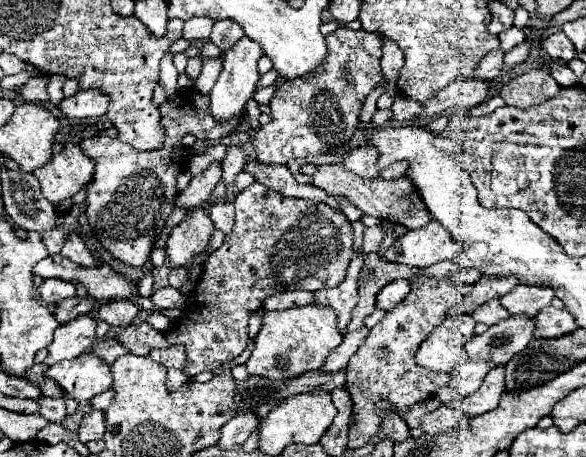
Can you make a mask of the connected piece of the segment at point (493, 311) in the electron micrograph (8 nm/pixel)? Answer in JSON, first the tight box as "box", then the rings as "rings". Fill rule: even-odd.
{"box":[471,300,511,326],"rings":[[[489,300],[487,304],[483,304],[481,308],[477,308],[475,312],[471,312],[471,316],[477,320],[477,322],[483,322],[487,326],[493,326],[501,320],[507,320],[507,316],[511,316],[501,304],[499,300]]]}

